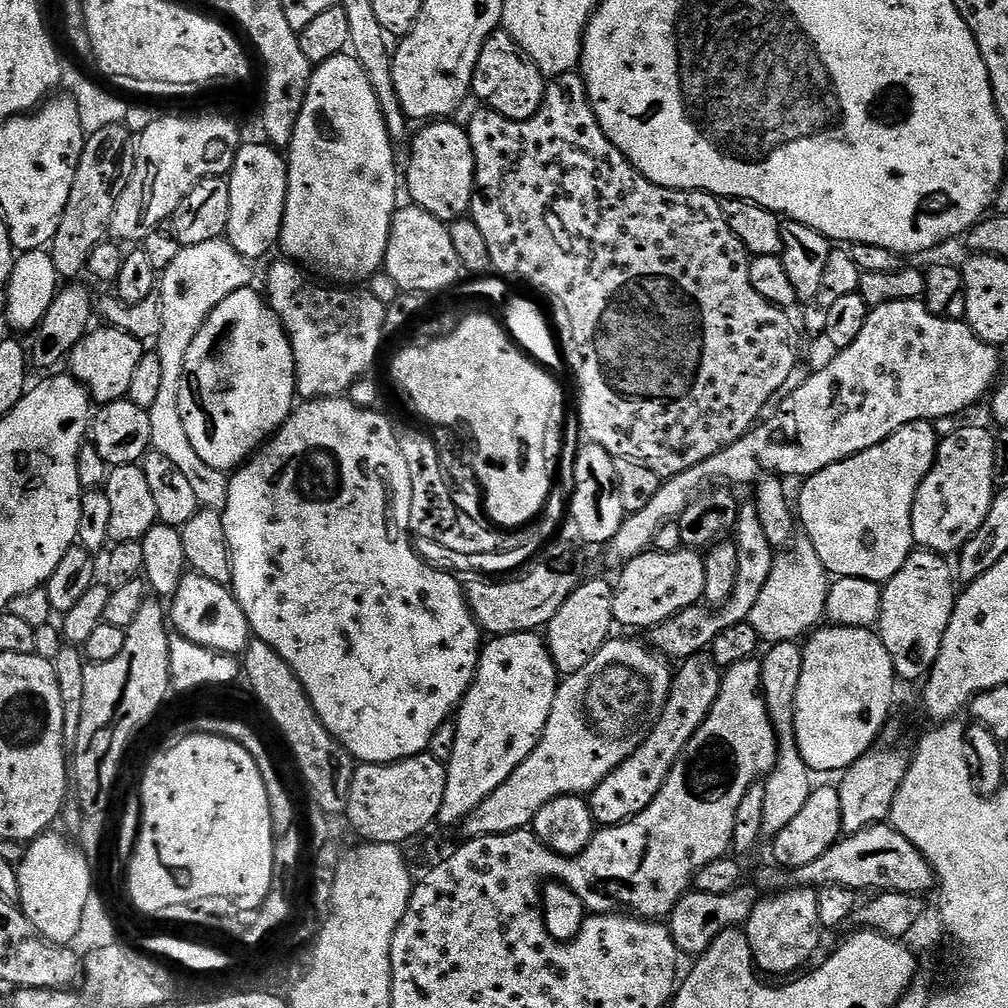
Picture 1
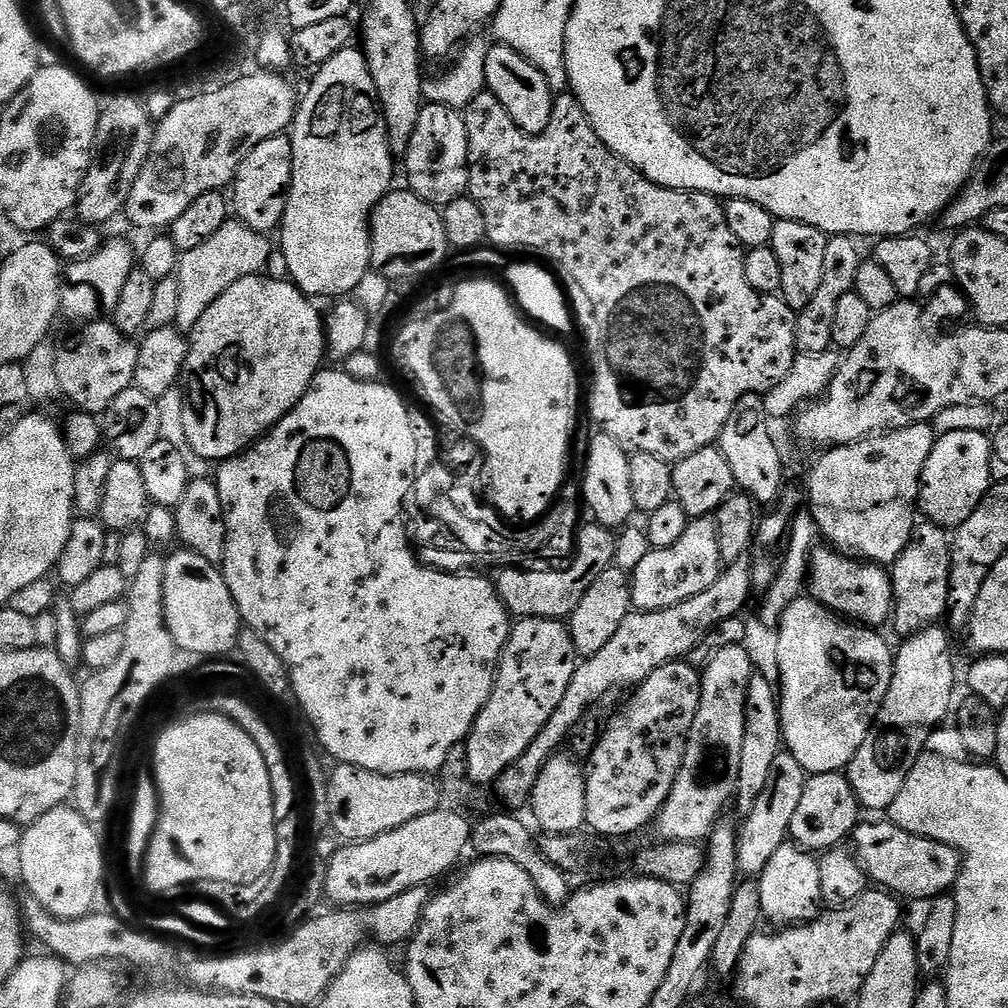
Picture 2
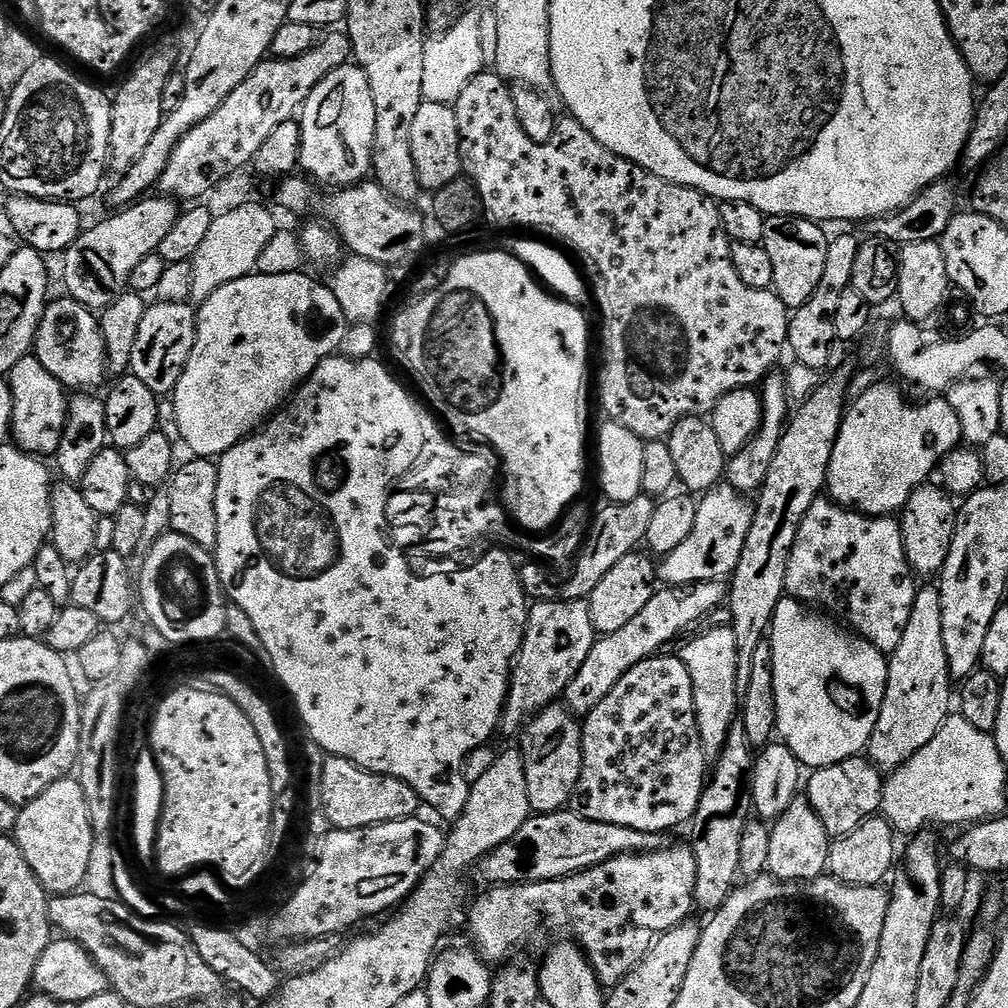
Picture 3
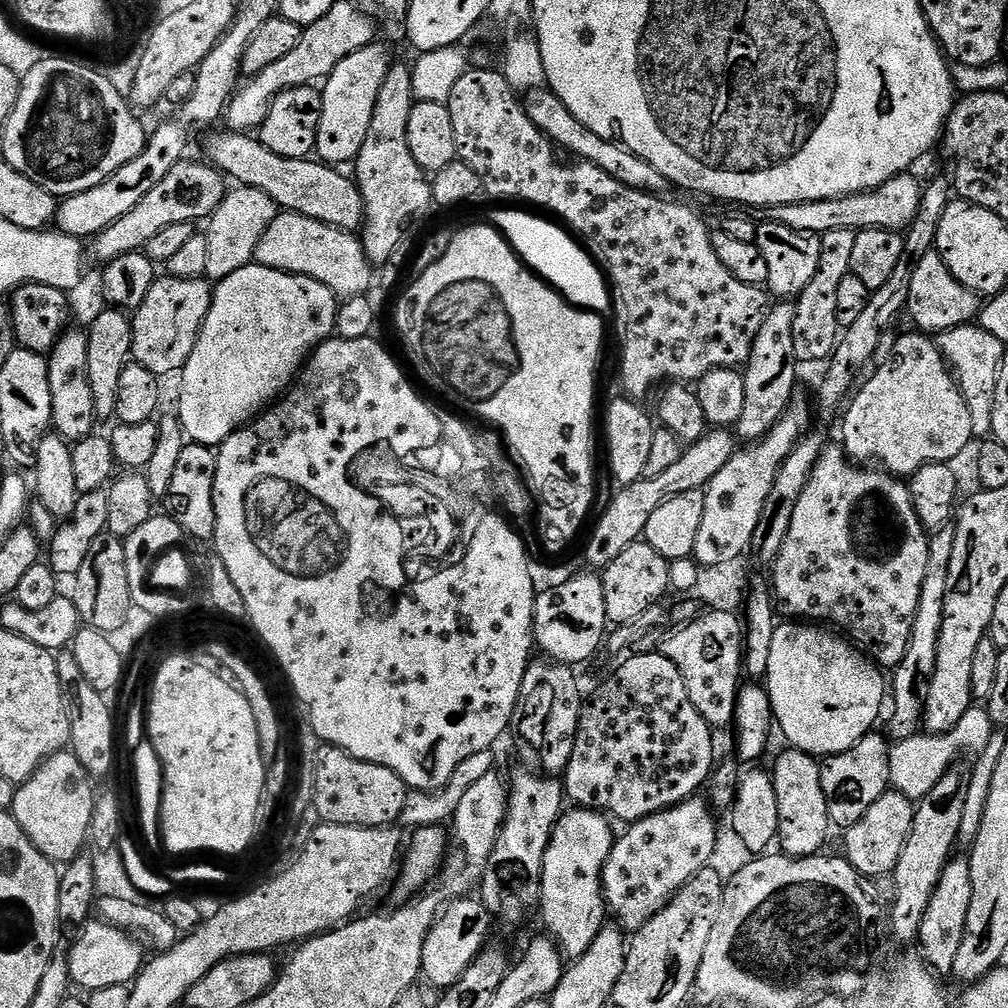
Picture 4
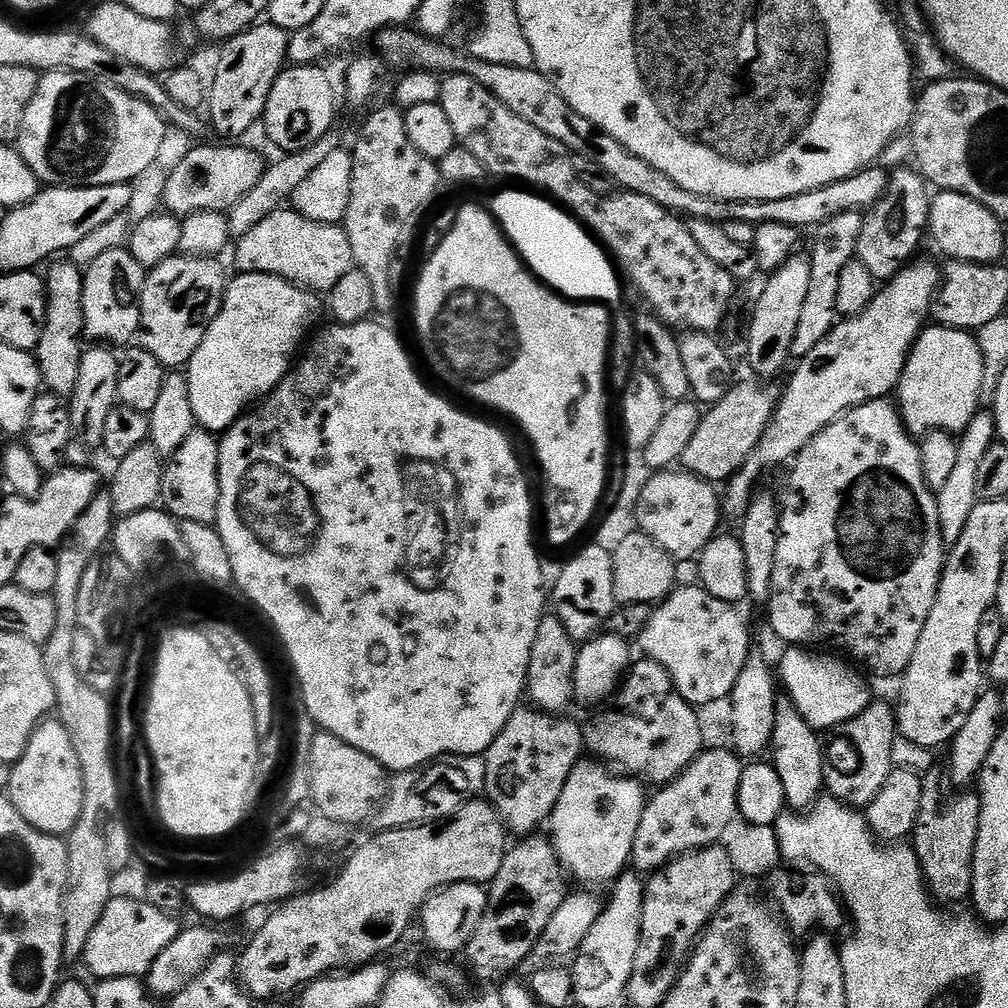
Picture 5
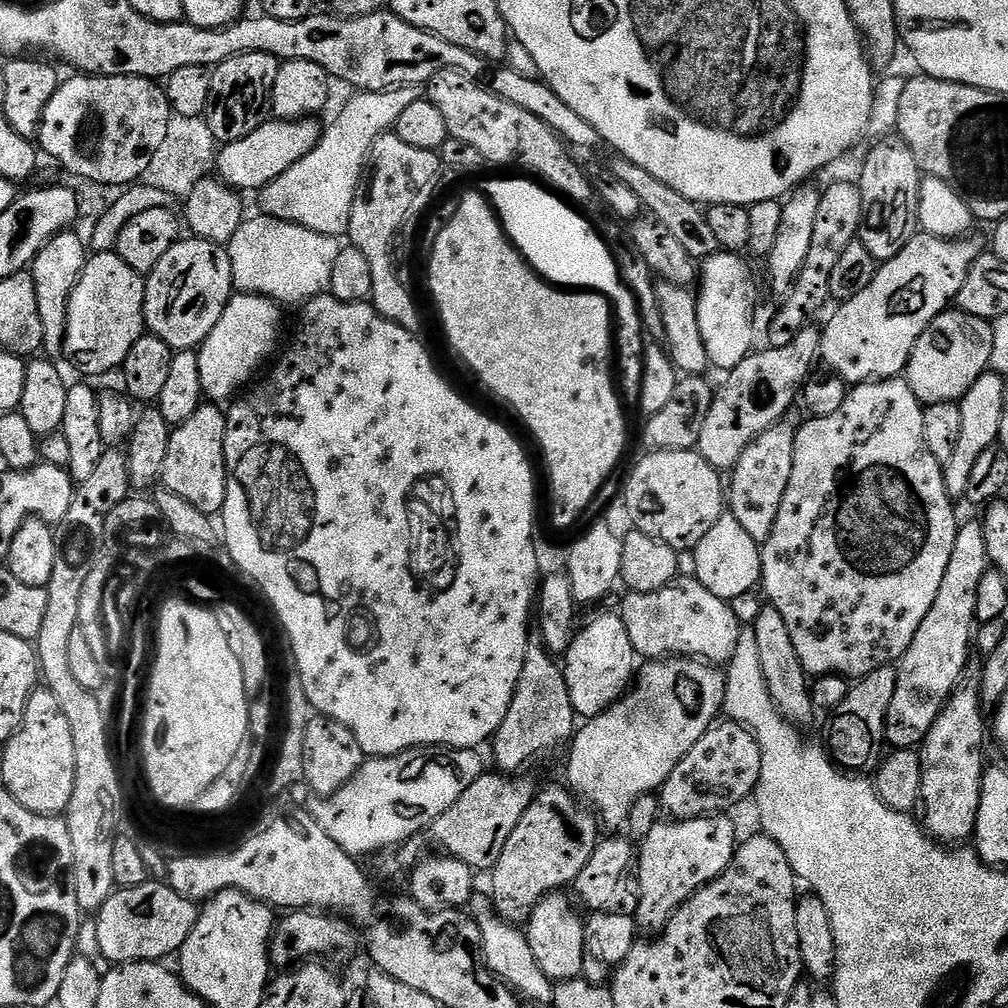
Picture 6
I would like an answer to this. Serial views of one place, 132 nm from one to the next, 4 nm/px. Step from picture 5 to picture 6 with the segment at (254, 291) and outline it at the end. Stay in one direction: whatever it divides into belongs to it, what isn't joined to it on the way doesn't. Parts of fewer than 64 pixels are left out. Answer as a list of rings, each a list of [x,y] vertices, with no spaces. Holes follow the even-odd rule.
[[[241,292],[229,300],[226,310],[222,310],[222,318],[218,318],[218,326],[210,330],[198,349],[198,374],[202,378],[200,390],[209,401],[231,401],[249,383],[247,380],[263,366],[264,359],[272,351],[277,351],[280,311],[282,308],[279,303],[254,293]]]

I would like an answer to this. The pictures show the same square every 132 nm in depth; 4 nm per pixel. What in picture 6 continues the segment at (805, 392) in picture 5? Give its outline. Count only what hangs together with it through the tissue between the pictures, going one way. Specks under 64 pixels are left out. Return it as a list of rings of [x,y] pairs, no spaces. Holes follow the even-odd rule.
[[[917,234],[913,236],[910,242],[906,242],[906,246],[902,246],[902,250],[898,254],[894,254],[894,258],[883,261],[877,267],[874,274],[874,282],[870,282],[870,286],[866,286],[866,290],[854,294],[854,298],[843,301],[837,307],[840,309],[829,318],[828,325],[823,325],[820,333],[820,360],[822,364],[825,364],[832,371],[829,373],[835,374],[848,386],[865,384],[867,380],[891,380],[899,377],[908,367],[908,359],[914,350],[914,342],[918,342],[918,338],[926,330],[926,326],[930,326],[930,322],[934,322],[934,318],[938,318],[938,314],[942,314],[955,301],[958,290],[962,290],[962,282],[966,282],[966,274],[970,270],[970,266],[974,266],[974,262],[982,254],[982,248],[980,248],[979,242],[972,239],[947,240],[946,238],[938,238],[937,236]]]

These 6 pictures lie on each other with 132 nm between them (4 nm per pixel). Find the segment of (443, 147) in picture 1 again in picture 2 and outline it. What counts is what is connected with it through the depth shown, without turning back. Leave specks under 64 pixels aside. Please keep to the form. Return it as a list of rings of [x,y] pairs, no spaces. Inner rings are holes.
[[[425,103],[402,164],[408,175],[407,187],[438,209],[443,210],[447,204],[465,195],[468,190],[468,135],[463,115],[445,104]]]

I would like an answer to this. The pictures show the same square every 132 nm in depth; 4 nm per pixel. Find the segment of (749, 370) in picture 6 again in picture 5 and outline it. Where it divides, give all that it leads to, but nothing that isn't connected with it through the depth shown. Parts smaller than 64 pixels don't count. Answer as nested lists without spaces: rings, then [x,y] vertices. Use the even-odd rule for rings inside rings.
[[[748,378],[745,384],[733,383],[726,398],[704,412],[698,431],[694,433],[690,446],[686,446],[686,454],[682,454],[680,459],[683,471],[692,472],[709,482],[731,480],[732,475],[748,461],[748,455],[758,446],[770,418],[776,412],[781,389],[774,385],[752,378]]]

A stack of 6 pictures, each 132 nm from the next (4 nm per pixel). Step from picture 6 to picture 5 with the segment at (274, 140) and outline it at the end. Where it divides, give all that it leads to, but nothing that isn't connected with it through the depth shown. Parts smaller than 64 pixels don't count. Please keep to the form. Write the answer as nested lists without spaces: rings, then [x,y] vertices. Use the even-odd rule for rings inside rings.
[[[212,144],[193,146],[186,158],[175,167],[166,184],[163,207],[177,218],[202,212],[227,213],[254,186],[264,172],[266,160],[248,148],[215,148]]]

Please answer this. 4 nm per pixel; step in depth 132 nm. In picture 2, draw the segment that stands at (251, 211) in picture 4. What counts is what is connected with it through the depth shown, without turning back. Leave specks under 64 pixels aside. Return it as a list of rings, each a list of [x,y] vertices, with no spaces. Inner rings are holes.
[[[230,218],[218,230],[218,234],[213,234],[211,238],[206,238],[202,246],[194,246],[194,250],[183,253],[180,263],[177,264],[174,279],[178,286],[178,314],[176,315],[175,327],[181,332],[188,334],[196,327],[196,323],[206,314],[206,310],[234,282],[238,282],[247,276],[259,276],[267,269],[274,244],[267,235],[262,232],[250,230],[240,220]]]

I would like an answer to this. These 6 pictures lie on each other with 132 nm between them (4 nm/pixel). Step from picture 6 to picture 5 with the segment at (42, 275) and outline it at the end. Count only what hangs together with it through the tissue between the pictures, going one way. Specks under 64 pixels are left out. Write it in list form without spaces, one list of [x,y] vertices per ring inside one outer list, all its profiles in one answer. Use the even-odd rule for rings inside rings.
[[[57,259],[44,276],[44,288],[48,291],[46,306],[46,326],[42,338],[38,341],[35,358],[40,363],[40,379],[43,387],[55,396],[71,397],[74,382],[78,382],[78,362],[85,345],[80,344],[84,336],[84,315],[82,314],[82,290],[84,272],[82,268],[67,259]]]

